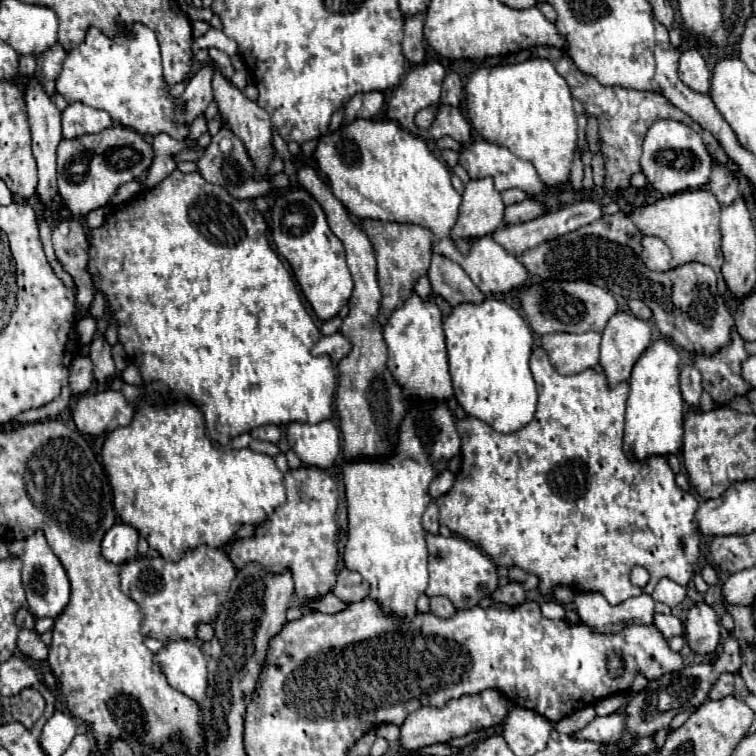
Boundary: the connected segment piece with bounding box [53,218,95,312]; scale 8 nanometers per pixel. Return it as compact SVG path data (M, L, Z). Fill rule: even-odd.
M63 218L57 222L53 230L53 248L59 258L59 262L65 266L65 270L73 276L77 294L75 304L77 312L89 312L93 302L93 280L87 270L89 262L89 242L85 236L85 226L79 218Z

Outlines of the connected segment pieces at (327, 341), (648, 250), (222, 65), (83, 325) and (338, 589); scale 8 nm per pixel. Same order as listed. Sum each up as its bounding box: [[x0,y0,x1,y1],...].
[[311,332,351,362],[641,236,671,272],[209,48,235,78],[77,316,97,346],[333,568,369,602]]

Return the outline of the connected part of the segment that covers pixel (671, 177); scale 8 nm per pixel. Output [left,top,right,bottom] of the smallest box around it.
[641,120,713,194]

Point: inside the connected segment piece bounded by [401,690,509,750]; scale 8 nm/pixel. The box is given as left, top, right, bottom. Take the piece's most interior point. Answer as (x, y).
(426, 726)

